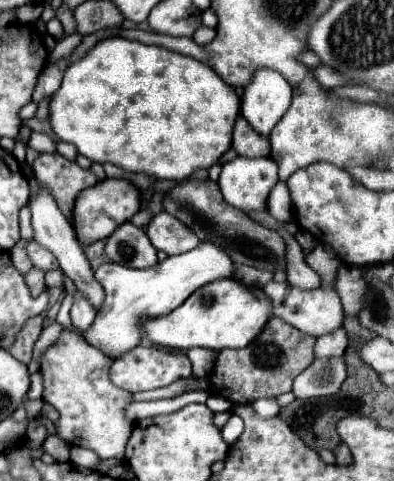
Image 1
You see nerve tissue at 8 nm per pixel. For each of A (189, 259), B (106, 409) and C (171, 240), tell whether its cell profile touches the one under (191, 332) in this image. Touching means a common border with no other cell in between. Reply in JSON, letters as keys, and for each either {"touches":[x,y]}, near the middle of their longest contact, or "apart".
{"A":{"touches":[181,304]},"B":"apart","C":"apart"}

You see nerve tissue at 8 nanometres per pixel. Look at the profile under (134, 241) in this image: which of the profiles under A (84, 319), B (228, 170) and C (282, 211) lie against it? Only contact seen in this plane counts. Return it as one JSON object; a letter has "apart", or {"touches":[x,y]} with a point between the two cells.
{"A":"apart","B":"apart","C":"apart"}

